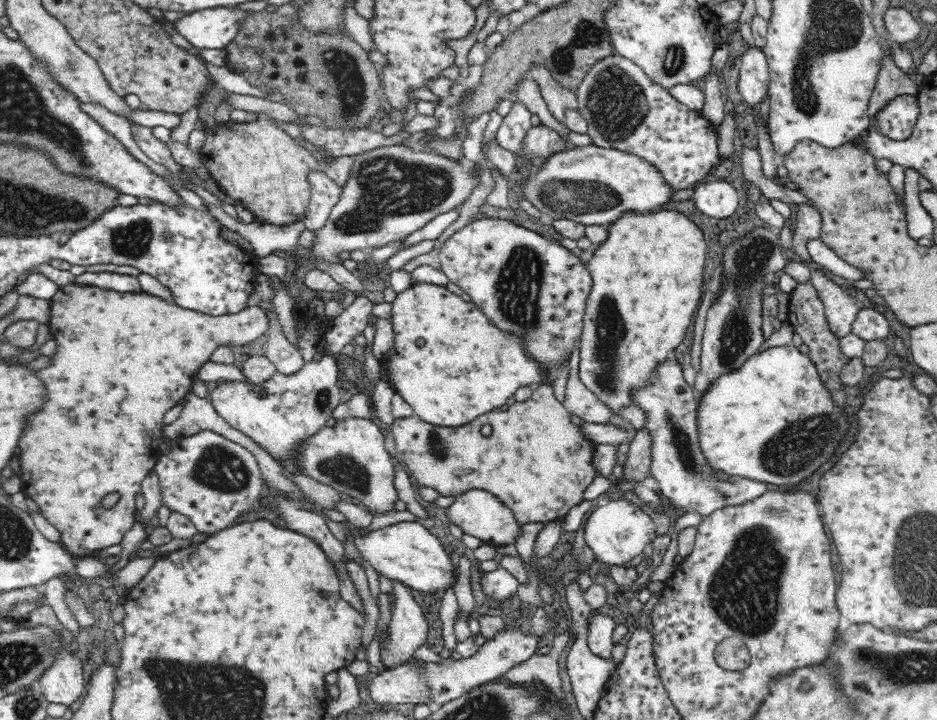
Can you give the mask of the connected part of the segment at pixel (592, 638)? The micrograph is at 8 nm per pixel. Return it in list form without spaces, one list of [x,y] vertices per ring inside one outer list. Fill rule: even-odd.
[[[599,613],[590,615],[587,645],[592,654],[611,658],[611,650],[616,647],[611,640],[615,627],[615,622],[608,616],[602,616]]]

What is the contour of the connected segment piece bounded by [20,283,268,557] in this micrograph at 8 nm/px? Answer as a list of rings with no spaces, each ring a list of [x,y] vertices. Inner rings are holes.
[[[68,284],[60,287],[56,295],[51,299],[52,323],[51,330],[58,341],[58,353],[52,358],[52,366],[38,370],[38,374],[46,376],[48,390],[50,390],[50,408],[46,408],[46,416],[38,416],[38,424],[34,424],[34,432],[26,436],[20,444],[20,462],[22,462],[21,491],[32,498],[41,509],[43,516],[53,524],[61,534],[61,542],[70,549],[74,555],[81,557],[90,556],[92,552],[114,546],[122,540],[122,535],[132,528],[137,521],[138,510],[136,509],[136,494],[142,490],[142,482],[146,476],[154,471],[155,464],[162,458],[160,450],[161,438],[164,435],[166,425],[165,414],[176,405],[183,403],[192,386],[194,386],[200,368],[206,362],[211,361],[214,350],[220,346],[243,346],[252,342],[268,330],[268,318],[259,308],[246,307],[234,314],[211,316],[204,312],[182,308],[176,303],[170,304],[161,298],[147,294],[146,292],[117,292],[114,289],[98,288],[84,284]]]

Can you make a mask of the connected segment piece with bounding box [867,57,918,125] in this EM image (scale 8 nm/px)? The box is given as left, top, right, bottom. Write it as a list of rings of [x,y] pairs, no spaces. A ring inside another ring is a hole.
[[[885,57],[867,110],[870,125],[877,123],[878,114],[886,110],[890,102],[898,96],[916,95],[917,88],[908,75],[902,74],[901,70],[895,67],[892,59]]]

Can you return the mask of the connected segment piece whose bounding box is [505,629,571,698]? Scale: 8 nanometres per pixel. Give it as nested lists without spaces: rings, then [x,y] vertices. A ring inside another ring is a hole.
[[[568,629],[553,639],[552,648],[548,654],[535,652],[529,659],[515,664],[509,669],[505,676],[510,683],[528,683],[538,679],[546,682],[546,686],[556,695],[557,698],[562,696],[562,681],[559,676],[558,659],[562,650],[571,637]]]

